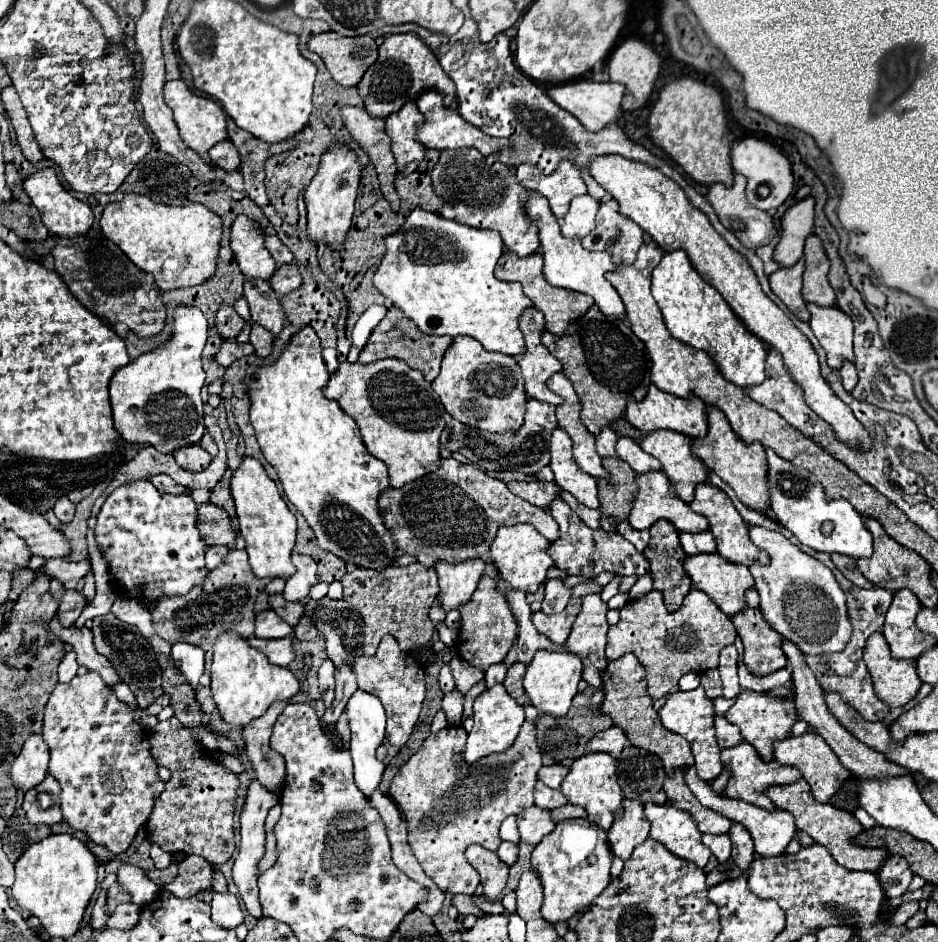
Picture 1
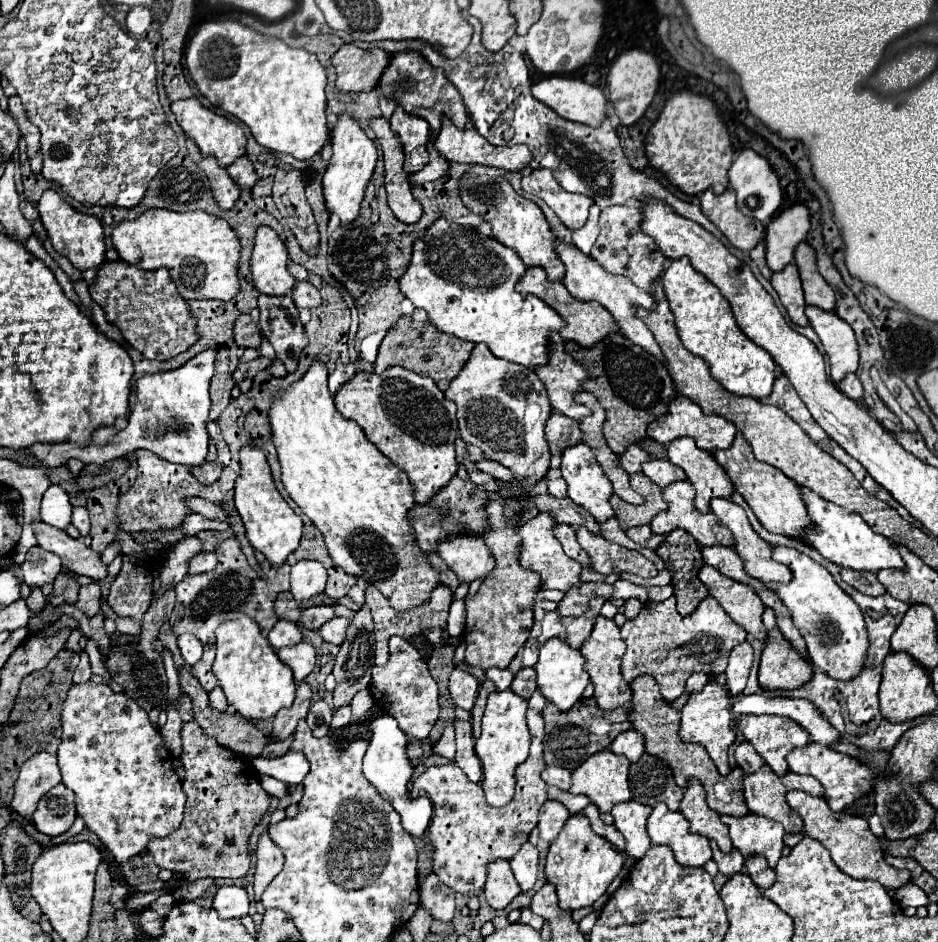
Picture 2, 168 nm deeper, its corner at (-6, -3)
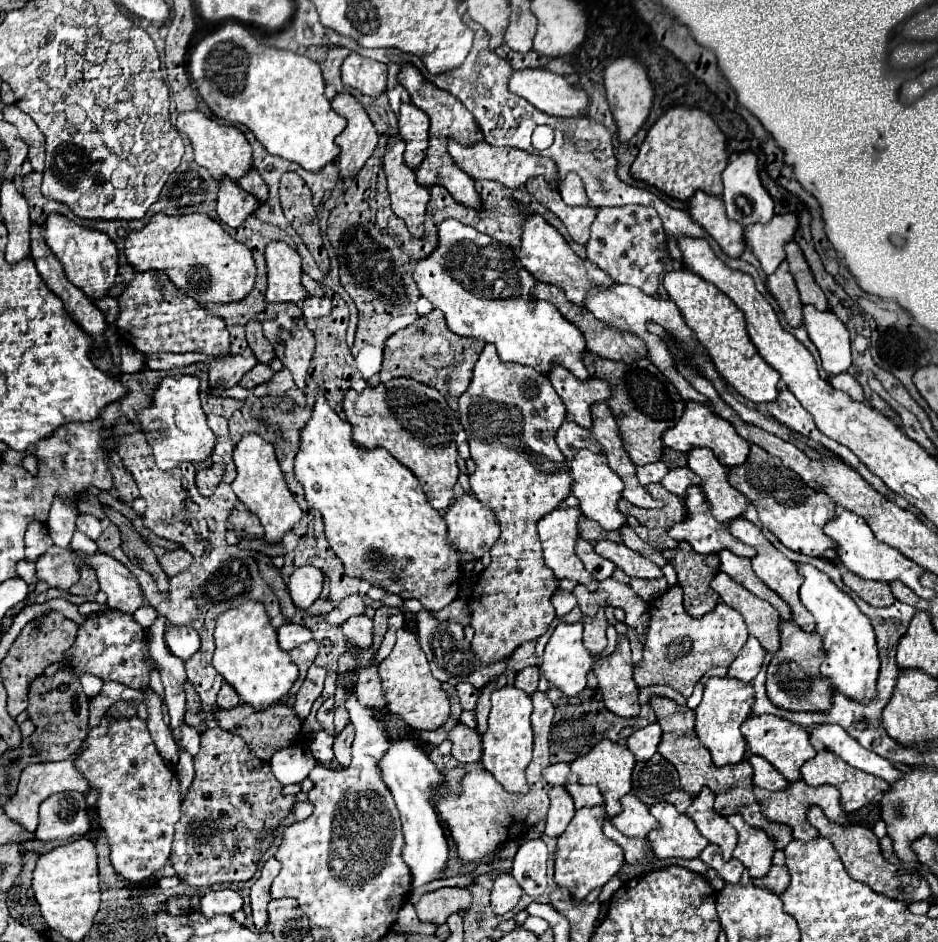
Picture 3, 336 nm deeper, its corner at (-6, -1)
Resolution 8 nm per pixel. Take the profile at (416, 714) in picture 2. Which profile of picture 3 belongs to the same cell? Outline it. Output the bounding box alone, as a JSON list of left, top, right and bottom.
[379,628,449,730]

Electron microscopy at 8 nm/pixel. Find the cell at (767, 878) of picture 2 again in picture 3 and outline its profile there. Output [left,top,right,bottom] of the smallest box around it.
[755,866,791,894]

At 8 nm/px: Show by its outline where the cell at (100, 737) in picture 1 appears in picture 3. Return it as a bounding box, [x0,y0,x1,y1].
[77,716,181,882]

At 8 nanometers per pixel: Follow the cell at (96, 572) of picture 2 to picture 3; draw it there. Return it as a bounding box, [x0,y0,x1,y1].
[77,552,145,614]

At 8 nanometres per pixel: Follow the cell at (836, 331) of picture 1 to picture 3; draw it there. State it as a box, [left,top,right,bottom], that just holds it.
[803,306,851,376]

